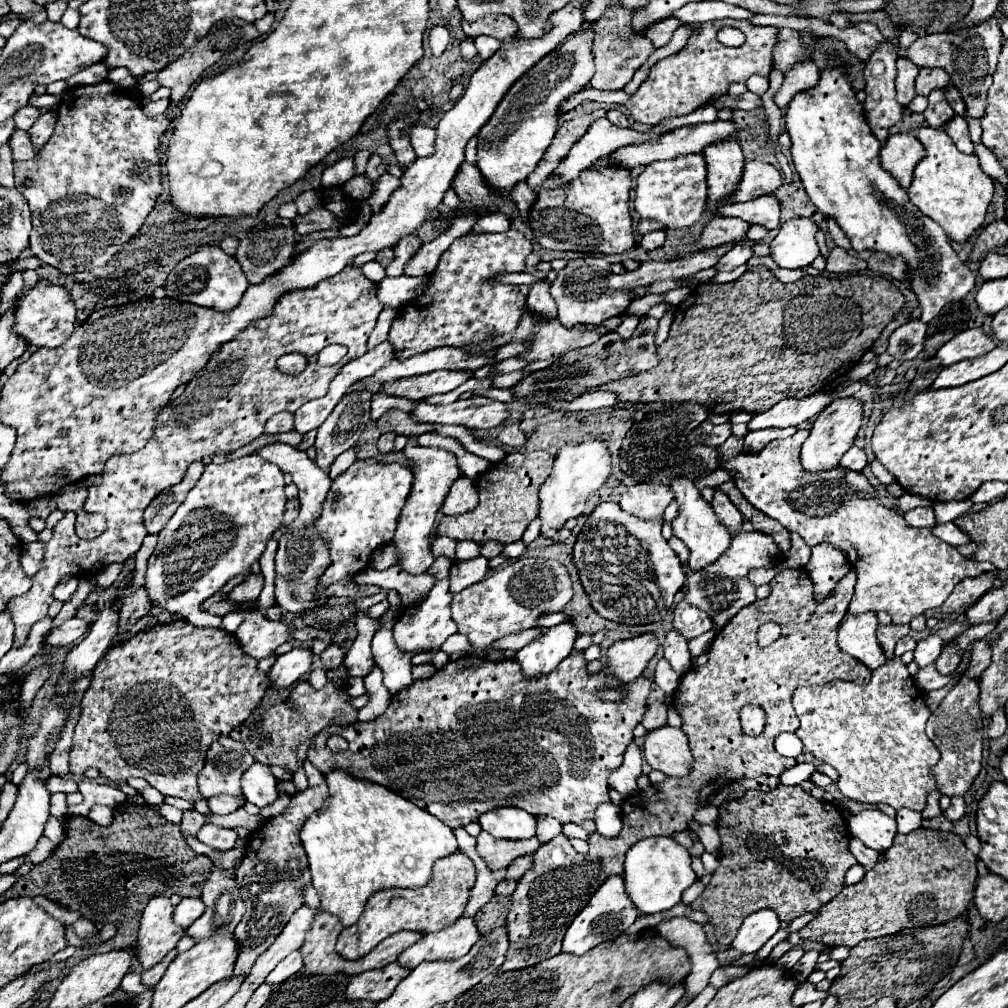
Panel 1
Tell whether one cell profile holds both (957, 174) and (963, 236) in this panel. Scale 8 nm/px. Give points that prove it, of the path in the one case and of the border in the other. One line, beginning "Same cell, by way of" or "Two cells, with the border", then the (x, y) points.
Same cell, by way of (968, 194), (967, 220)

